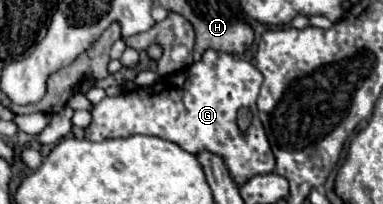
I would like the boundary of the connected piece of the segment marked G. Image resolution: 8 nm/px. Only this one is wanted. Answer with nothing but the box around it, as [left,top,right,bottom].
[86,50,276,188]

